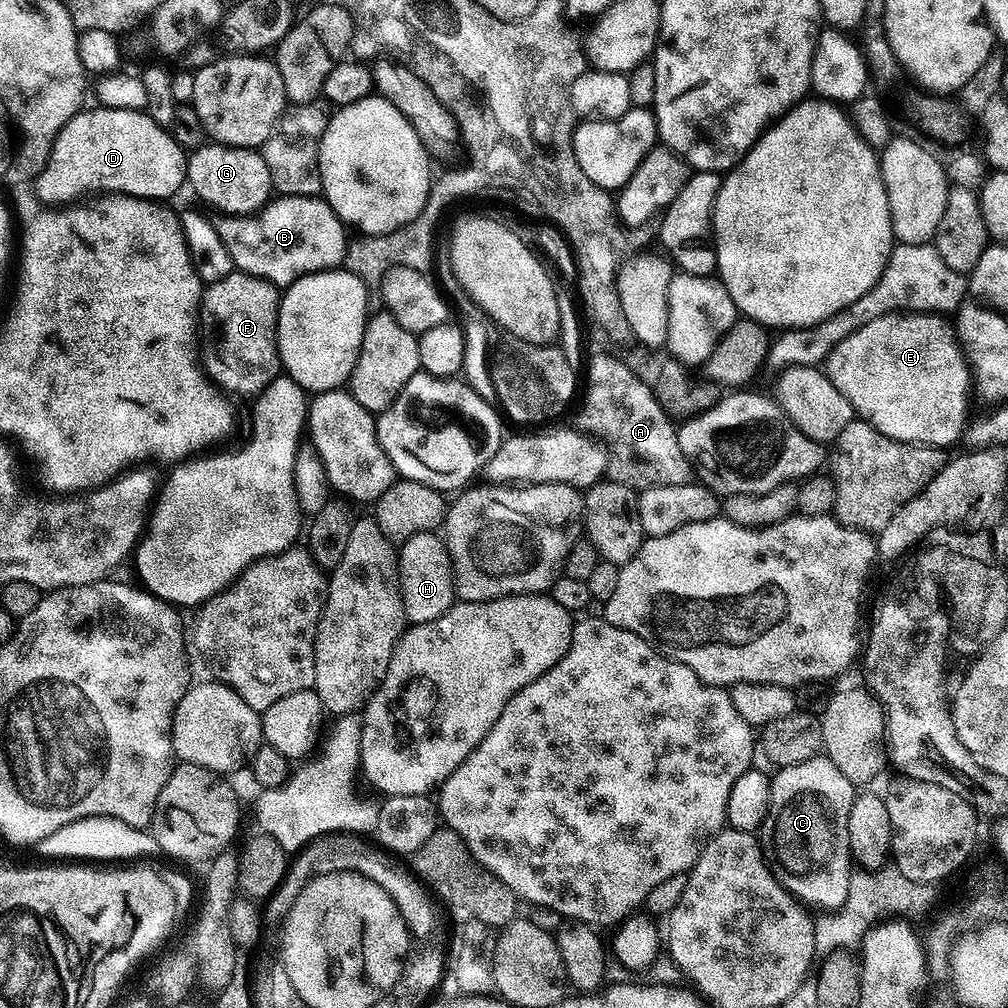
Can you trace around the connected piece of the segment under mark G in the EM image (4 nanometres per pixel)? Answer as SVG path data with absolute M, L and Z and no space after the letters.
M205 142L187 157L187 187L196 191L204 204L217 208L224 216L250 216L260 212L273 199L270 170L266 170L263 155L254 148L232 148L228 144Z

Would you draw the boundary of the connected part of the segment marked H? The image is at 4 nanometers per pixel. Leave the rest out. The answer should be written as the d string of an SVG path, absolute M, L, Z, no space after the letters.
M435 531L419 532L398 548L400 561L400 593L404 603L404 619L409 625L430 622L457 603L456 579L452 573L452 559L443 535Z

